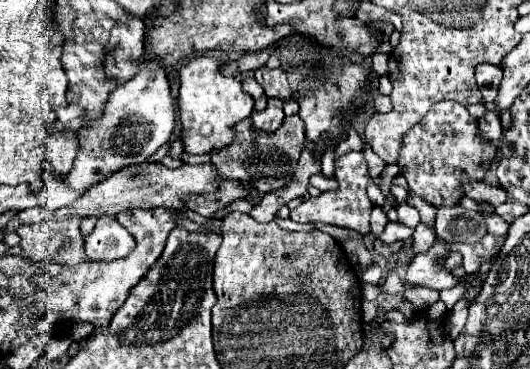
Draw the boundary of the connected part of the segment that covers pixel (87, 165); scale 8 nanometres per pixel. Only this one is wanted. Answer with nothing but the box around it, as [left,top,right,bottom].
[68,72,174,190]

